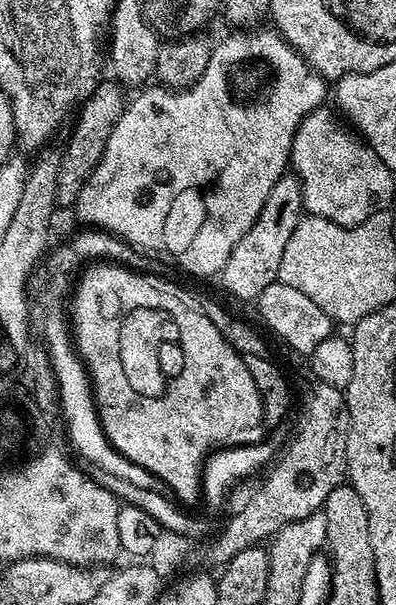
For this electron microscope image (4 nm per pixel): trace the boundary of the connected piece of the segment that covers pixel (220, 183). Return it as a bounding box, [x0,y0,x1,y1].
[76,30,326,277]

